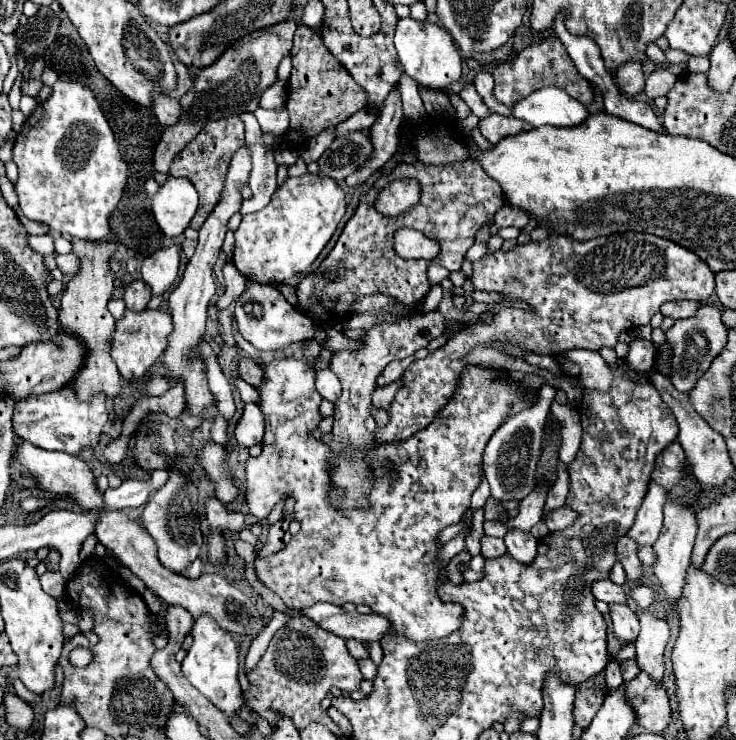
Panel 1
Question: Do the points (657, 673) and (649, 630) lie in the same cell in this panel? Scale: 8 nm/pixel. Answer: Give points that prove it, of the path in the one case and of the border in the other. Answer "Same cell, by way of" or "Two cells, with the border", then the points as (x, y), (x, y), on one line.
Same cell, by way of (651, 652)

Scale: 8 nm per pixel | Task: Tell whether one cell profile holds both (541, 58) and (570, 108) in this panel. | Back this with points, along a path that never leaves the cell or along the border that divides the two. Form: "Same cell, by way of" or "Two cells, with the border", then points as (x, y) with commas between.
Two cells, with the border (511, 108), (514, 108), (518, 101), (527, 97), (530, 93), (547, 86), (556, 86), (564, 89), (568, 95), (579, 99), (584, 105), (587, 105)

